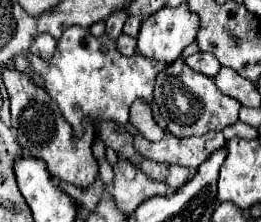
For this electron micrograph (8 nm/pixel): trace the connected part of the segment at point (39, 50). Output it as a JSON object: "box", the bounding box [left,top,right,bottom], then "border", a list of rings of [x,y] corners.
{"box":[29,34,55,60],"border":[[[37,34],[37,38],[31,42],[31,48],[29,52],[43,58],[43,60],[49,60],[55,52],[55,40],[49,36],[49,34]]]}

